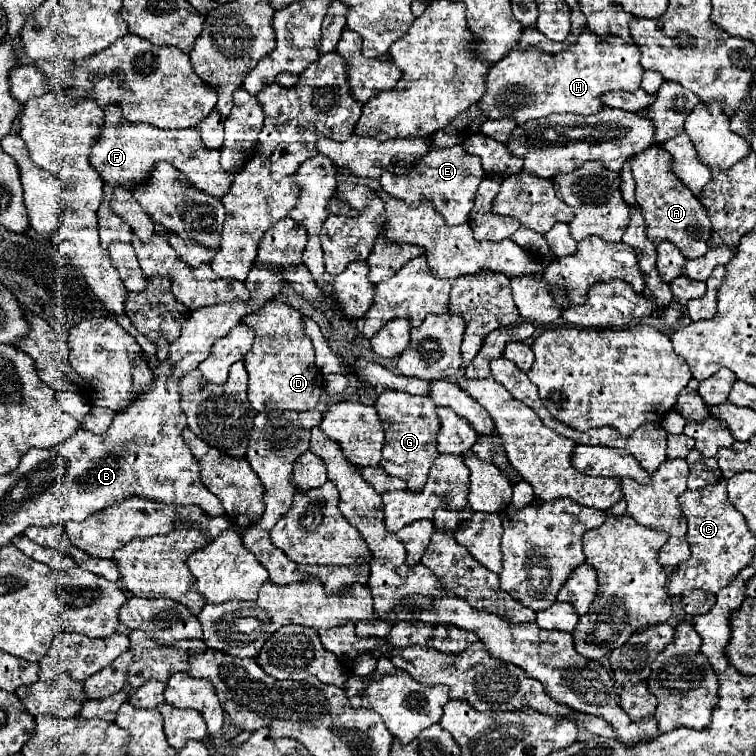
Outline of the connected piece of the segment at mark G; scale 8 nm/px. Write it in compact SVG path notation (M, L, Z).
M384 390L376 400L374 408L380 414L382 430L386 434L382 448L382 466L386 474L404 478L408 482L408 490L422 490L428 470L432 462L438 458L436 434L438 434L438 416L436 404L430 396L412 396L408 392Z

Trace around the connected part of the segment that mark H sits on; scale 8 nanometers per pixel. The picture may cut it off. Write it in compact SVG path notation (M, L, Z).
M588 26L580 32L580 42L576 46L568 46L560 54L540 54L538 50L520 50L512 48L508 56L504 56L496 66L490 68L486 78L486 92L480 98L480 110L496 120L496 118L512 118L516 124L524 124L528 120L544 118L556 112L574 112L574 114L596 114L604 108L600 98L612 90L632 92L642 84L644 68L640 64L640 50L634 42L626 42L620 36L598 36L588 30Z

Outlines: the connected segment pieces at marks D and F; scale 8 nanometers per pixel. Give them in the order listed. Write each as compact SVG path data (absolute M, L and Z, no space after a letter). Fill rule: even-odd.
M280 300L266 302L258 312L242 318L244 324L256 328L250 352L244 356L248 370L248 400L256 412L272 410L312 410L322 394L322 378L314 364L314 348L302 332L302 314Z
M108 106L104 108L104 126L100 132L100 138L92 146L90 162L98 170L98 174L104 180L104 204L98 210L98 228L100 228L100 242L106 250L114 240L118 242L130 242L130 226L118 218L110 210L110 196L116 186L124 186L132 190L136 184L146 182L150 178L150 172L156 162L166 160L174 168L178 168L184 174L184 180L198 190L204 190L216 198L222 198L234 180L232 174L226 174L220 168L220 150L206 150L200 142L200 136L194 128L186 130L160 130L156 126L148 124L132 124L126 122L120 114L120 108Z

